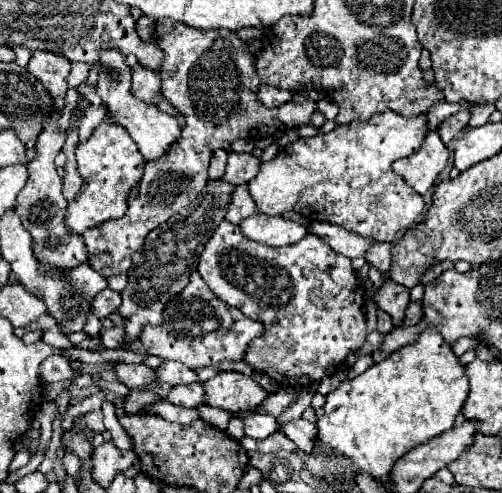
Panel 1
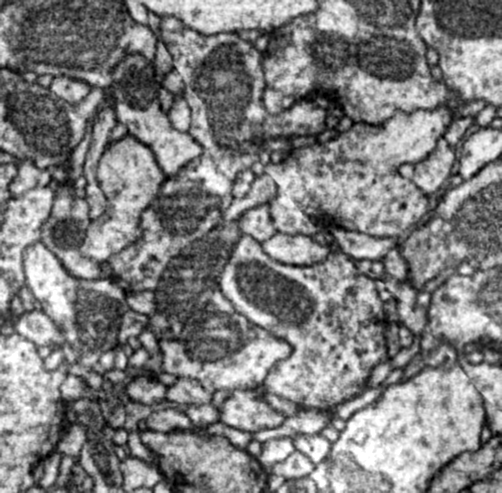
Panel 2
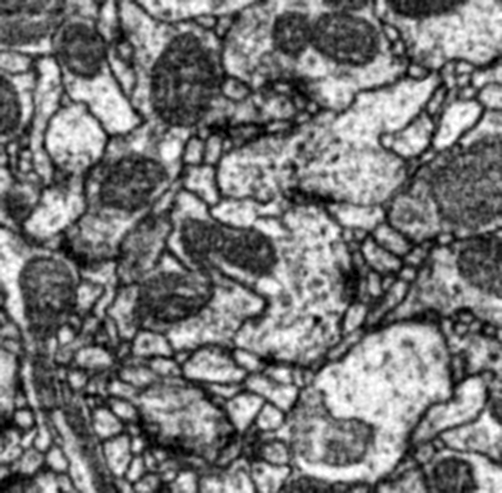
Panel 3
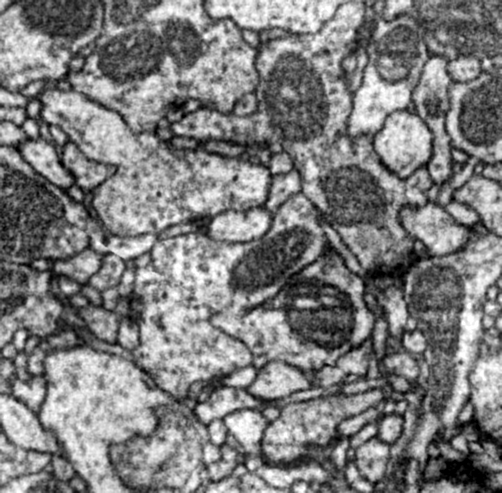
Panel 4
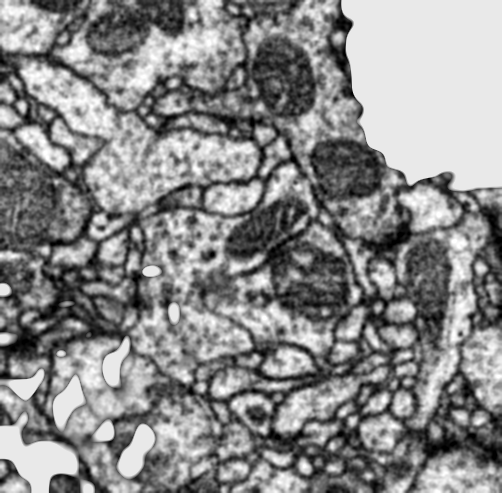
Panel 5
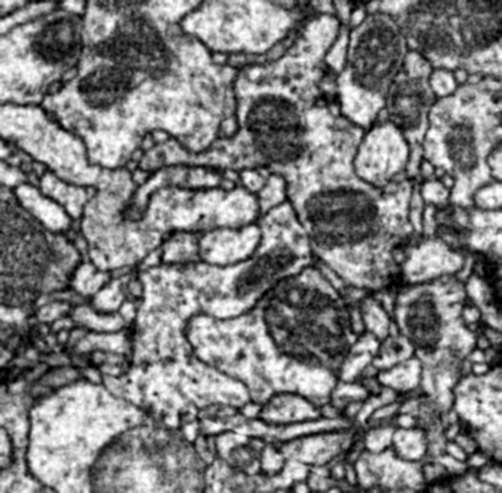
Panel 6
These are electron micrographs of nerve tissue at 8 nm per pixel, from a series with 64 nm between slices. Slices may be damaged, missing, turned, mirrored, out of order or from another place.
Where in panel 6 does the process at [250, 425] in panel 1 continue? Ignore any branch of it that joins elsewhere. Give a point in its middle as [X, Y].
[239, 450]

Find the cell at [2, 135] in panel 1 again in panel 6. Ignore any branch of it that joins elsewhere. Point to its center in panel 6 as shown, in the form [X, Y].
[496, 194]

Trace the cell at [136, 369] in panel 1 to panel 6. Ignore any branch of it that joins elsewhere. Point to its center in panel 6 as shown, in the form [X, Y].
[405, 377]

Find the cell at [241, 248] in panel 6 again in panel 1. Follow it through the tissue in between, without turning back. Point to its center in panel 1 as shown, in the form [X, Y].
[270, 230]

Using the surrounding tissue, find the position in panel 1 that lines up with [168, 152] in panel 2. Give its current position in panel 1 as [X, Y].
[146, 130]

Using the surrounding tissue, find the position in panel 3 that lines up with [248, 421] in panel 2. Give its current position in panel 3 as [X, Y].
[219, 377]

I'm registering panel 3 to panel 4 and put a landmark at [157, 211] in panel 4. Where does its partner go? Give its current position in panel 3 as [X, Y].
[338, 180]

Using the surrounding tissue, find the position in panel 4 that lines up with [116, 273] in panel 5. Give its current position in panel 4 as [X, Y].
[113, 287]

